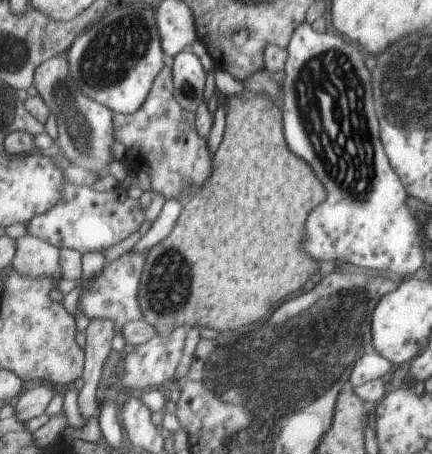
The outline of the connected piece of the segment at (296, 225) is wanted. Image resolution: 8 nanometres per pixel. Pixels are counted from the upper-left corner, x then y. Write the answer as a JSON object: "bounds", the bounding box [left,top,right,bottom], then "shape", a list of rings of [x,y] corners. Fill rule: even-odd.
{"bounds":[139,94,326,335],"shape":[[[260,94],[232,97],[232,105],[234,103],[238,103],[238,109],[232,117],[232,127],[230,125],[226,127],[222,143],[218,151],[212,155],[211,175],[195,191],[196,195],[192,197],[192,203],[188,203],[183,208],[178,227],[174,227],[166,239],[148,251],[139,281],[139,303],[143,314],[142,320],[150,323],[157,330],[158,335],[170,334],[180,325],[188,328],[192,326],[202,329],[212,328],[219,333],[230,333],[240,327],[246,327],[262,319],[270,309],[274,309],[274,305],[280,305],[288,295],[302,289],[305,282],[309,281],[308,277],[319,271],[319,263],[300,249],[300,241],[304,239],[302,235],[304,235],[306,213],[326,199],[326,191],[322,183],[318,181],[317,176],[312,173],[312,167],[304,159],[290,155],[290,149],[282,137],[284,135],[283,111],[280,101]],[[234,135],[236,137],[242,135],[248,143],[252,143],[254,149],[246,151],[248,143],[242,143],[238,145],[238,151],[232,151]],[[288,223],[292,225],[290,231],[286,231]]]}

